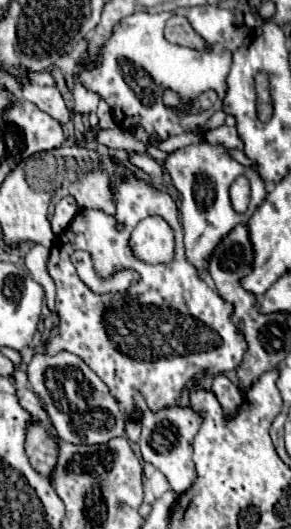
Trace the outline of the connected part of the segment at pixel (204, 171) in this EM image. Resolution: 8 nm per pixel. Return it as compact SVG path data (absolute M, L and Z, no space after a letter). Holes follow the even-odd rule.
M205 140L167 154L163 166L169 172L175 188L181 192L181 222L185 230L187 260L195 264L197 270L205 270L207 258L219 240L237 224L247 224L253 210L265 200L265 182L259 178L259 174L255 174L255 170L235 162L223 144L211 144ZM237 176L251 178L251 202L243 214L237 214L229 200L229 186Z

